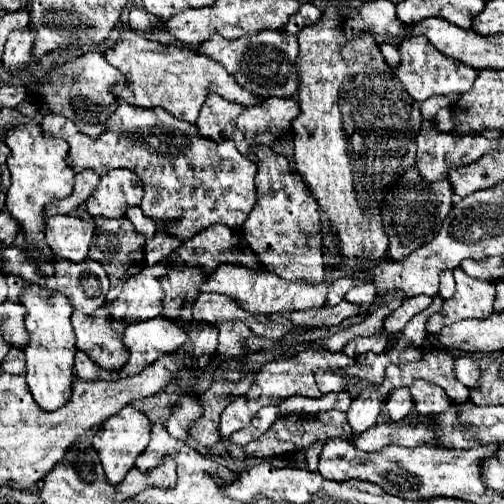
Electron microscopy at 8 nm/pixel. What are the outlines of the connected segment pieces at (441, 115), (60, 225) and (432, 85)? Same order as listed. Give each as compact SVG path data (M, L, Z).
M448 107L438 111L438 115L436 115L436 125L438 125L440 131L446 131L446 133L450 133L450 129L454 129L454 121L452 121L452 117L450 117L450 109L448 109Z
M52 215L46 221L46 241L56 257L64 257L68 261L84 261L88 257L88 247L94 233L92 219L80 219L76 215Z
M410 35L410 37L402 39L396 49L400 53L400 65L394 67L394 73L402 81L406 91L418 103L422 103L424 99L428 99L432 95L466 93L468 89L472 89L474 79L478 75L478 71L472 69L470 65L464 65L462 61L456 61L452 57L444 57L444 53L440 53L434 45L430 45L430 41L424 35Z

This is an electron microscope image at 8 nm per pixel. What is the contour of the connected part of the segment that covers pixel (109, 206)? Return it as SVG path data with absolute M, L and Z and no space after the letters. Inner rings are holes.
M112 169L86 201L86 211L96 217L124 217L130 205L140 205L144 187L130 169Z

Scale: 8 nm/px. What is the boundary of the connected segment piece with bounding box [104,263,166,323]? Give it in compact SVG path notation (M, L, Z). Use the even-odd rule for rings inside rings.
M160 263L152 267L146 265L140 273L128 277L124 281L120 297L114 303L104 305L104 309L112 313L112 321L136 323L158 317L162 311L162 287L158 283L158 277L164 273L164 265Z

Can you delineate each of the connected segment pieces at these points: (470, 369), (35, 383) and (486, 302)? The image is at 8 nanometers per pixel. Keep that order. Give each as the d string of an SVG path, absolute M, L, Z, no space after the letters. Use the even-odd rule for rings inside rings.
M458 357L456 363L454 363L454 369L456 369L456 377L468 387L468 389L474 389L478 379L480 379L480 369L478 365L468 359L468 357Z
M26 283L20 301L28 309L26 329L30 333L30 343L24 349L28 387L42 409L54 411L62 407L70 397L70 377L74 373L74 353L76 353L76 339L70 323L72 305L60 291L32 283Z
M460 267L454 271L454 279L456 279L456 293L448 301L444 301L444 307L438 313L434 313L428 319L426 325L428 333L438 333L444 325L450 325L454 321L484 319L494 311L492 303L496 291L492 281L472 279Z

